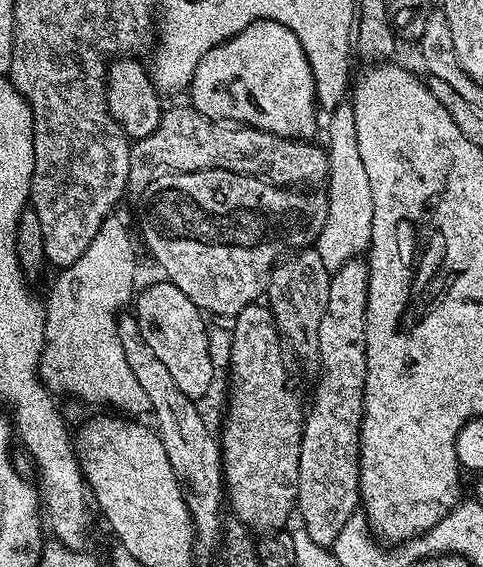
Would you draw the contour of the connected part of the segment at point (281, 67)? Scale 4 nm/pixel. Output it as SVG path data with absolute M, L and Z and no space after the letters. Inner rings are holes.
M257 19L226 43L203 53L193 79L189 82L187 95L188 98L193 98L190 99L192 107L208 119L248 125L288 139L312 140L317 131L319 108L311 65L307 61L307 55L303 53L303 45L299 45L299 37L295 37L291 29L279 25L277 21Z

